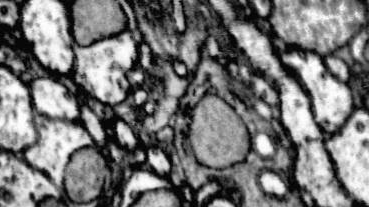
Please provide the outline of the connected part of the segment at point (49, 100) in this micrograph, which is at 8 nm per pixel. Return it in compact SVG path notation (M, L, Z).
M35 78L29 82L33 108L43 116L79 120L79 100L55 78Z

